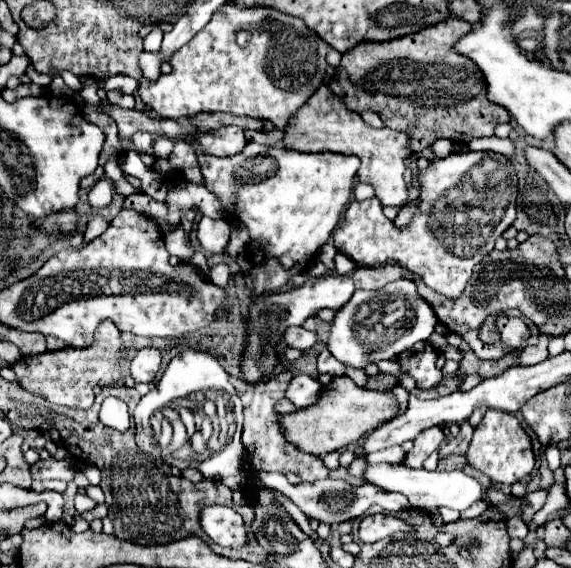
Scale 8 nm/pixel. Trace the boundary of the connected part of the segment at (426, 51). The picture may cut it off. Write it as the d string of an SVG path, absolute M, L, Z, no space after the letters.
M449 17L439 25L427 27L419 33L405 35L401 39L385 41L385 43L361 43L343 53L341 65L337 69L335 81L329 85L333 95L341 97L345 107L355 113L363 113L365 109L375 111L389 129L399 129L411 135L411 151L419 153L429 147L433 141L445 137L457 143L469 143L475 137L491 137L497 123L509 123L511 115L505 107L489 101L485 77L481 69L465 55L453 51L453 43L467 35L473 29L471 23Z

